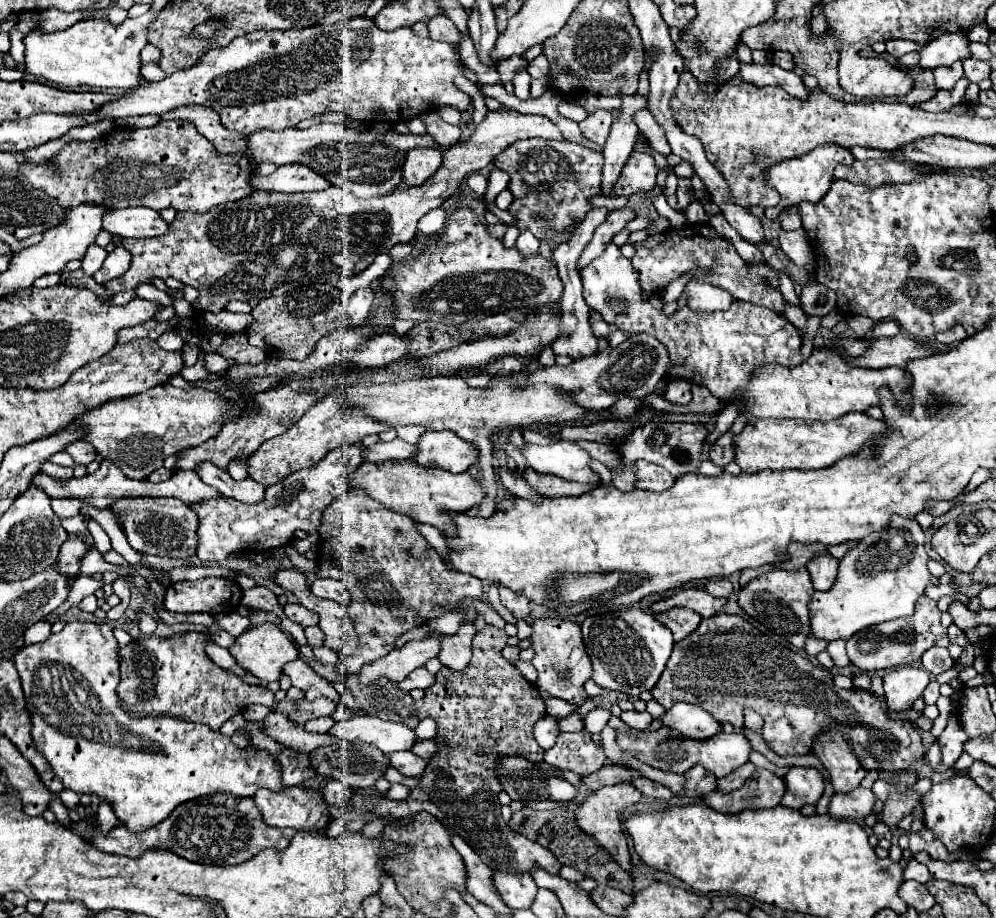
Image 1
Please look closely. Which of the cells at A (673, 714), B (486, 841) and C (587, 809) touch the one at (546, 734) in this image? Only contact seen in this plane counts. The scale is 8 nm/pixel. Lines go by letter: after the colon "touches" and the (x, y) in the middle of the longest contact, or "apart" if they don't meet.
A: apart
B: touches (533, 732)
C: apart

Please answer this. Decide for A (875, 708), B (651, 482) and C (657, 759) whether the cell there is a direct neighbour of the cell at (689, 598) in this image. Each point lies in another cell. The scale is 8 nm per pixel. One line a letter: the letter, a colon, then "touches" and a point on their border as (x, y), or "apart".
A: touches (711, 616)
B: apart
C: apart

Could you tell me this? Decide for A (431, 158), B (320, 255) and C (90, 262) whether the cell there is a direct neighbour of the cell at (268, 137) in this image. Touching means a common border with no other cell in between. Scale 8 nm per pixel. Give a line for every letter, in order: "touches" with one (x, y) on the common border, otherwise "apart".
A: touches (405, 156)
B: touches (363, 197)
C: apart

